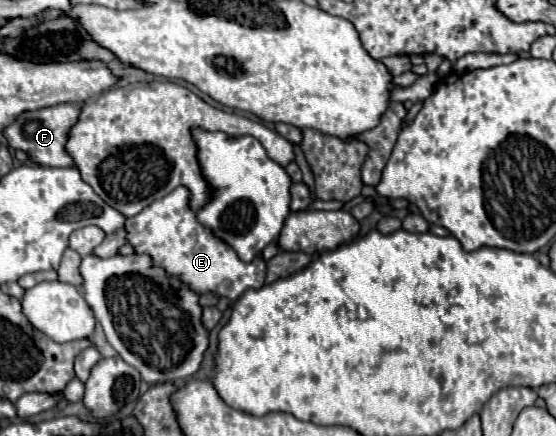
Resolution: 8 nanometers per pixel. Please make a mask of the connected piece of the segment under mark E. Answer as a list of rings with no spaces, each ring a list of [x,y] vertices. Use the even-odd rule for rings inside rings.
[[[177,187],[173,193],[169,193],[163,199],[153,201],[151,205],[147,205],[147,209],[143,209],[139,215],[127,219],[125,223],[127,227],[127,241],[135,247],[135,253],[147,253],[153,257],[153,263],[163,267],[169,275],[179,275],[185,283],[191,285],[191,289],[195,289],[197,293],[207,293],[207,291],[215,291],[219,297],[227,297],[231,301],[235,301],[239,295],[243,295],[247,289],[259,289],[265,281],[265,271],[263,271],[263,259],[257,257],[251,263],[239,261],[237,253],[225,245],[223,241],[219,241],[209,229],[205,229],[203,225],[197,223],[195,213],[189,207],[189,191],[185,187]]]

